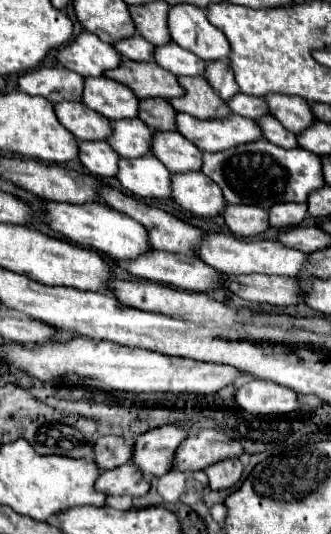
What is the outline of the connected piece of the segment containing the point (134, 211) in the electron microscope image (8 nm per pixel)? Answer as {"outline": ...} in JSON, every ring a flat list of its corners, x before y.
{"outline":[[98,186,98,196,100,196,100,202,104,202,106,206,110,206,110,208,122,212,122,214,128,214,130,218,134,218,136,222,140,222,146,228,146,232,148,232,148,244,152,248,156,246,156,250,180,252,180,254,192,256,194,248,200,244,202,230,198,230,198,228,182,222,180,218,176,218,176,216,172,216,172,214,168,214,168,212,164,212,160,208,148,206,148,204,144,204,144,202,140,202,140,200,128,196,128,194,122,194,122,192,118,192,118,190,110,188,110,186]]}

